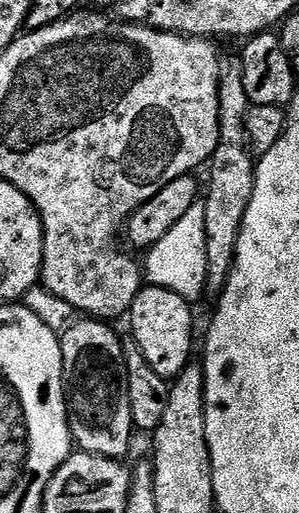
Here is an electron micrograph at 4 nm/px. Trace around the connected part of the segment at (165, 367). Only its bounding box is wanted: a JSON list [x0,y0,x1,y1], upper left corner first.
[127,287,193,381]

